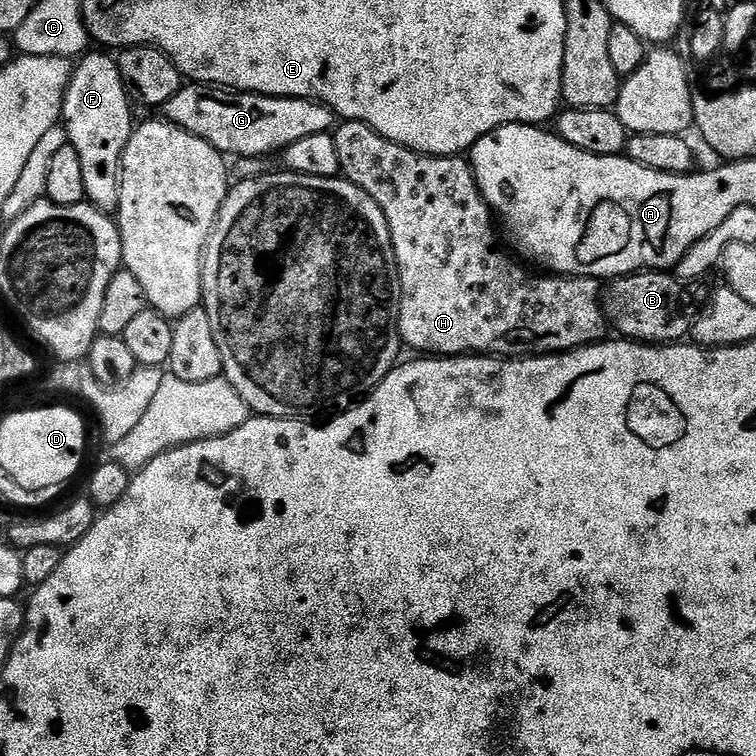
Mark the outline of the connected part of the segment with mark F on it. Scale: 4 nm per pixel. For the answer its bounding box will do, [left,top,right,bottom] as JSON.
[62,50,134,214]

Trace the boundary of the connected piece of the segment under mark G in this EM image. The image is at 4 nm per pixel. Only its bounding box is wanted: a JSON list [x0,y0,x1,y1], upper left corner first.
[162,82,338,158]

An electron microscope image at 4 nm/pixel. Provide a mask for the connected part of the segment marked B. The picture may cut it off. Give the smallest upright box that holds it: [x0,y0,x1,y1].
[602,270,693,344]

